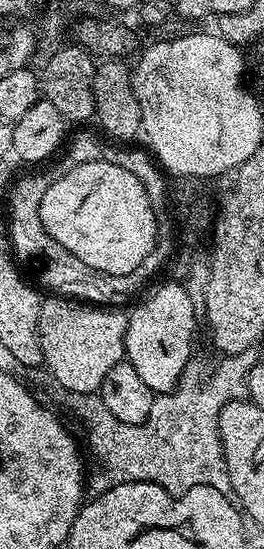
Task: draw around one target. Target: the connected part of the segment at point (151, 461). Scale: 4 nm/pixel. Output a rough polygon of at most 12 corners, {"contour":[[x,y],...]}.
{"contour":[[226,356],[210,381],[153,398],[119,423],[100,396],[37,381],[89,427],[105,477],[173,497],[233,492],[219,415],[247,369]]}

